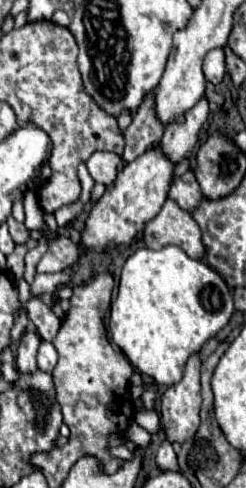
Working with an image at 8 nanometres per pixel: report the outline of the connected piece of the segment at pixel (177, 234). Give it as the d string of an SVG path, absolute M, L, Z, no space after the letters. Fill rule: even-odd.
M168 199L162 211L144 225L144 243L150 249L178 245L192 259L204 259L202 231L192 215L180 209L174 199Z

